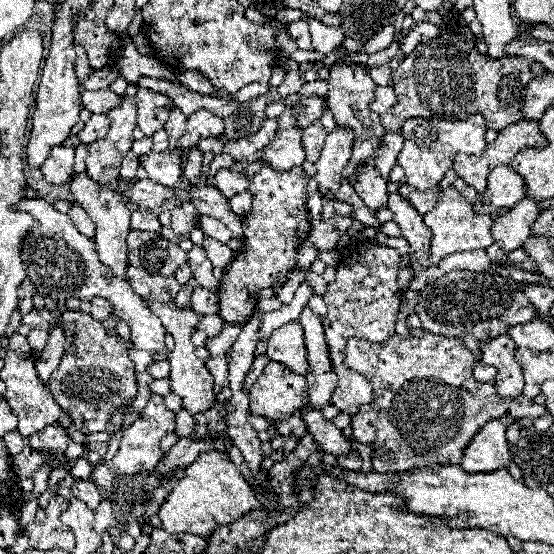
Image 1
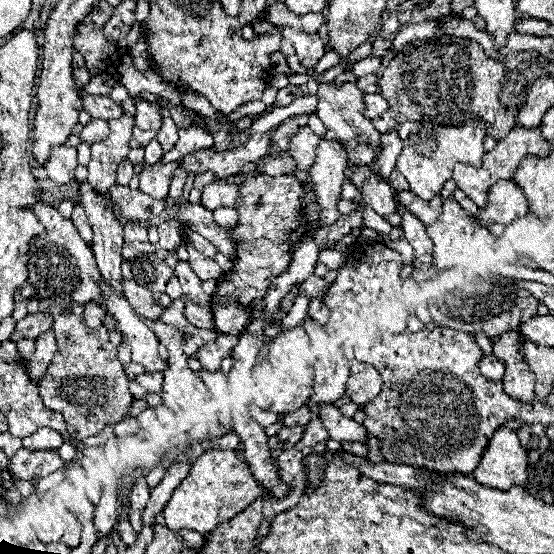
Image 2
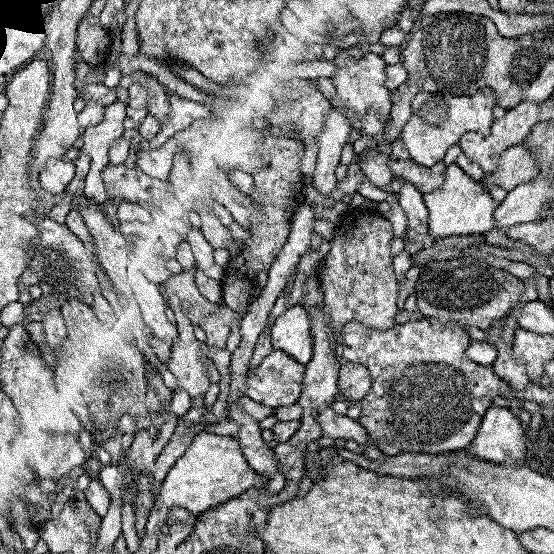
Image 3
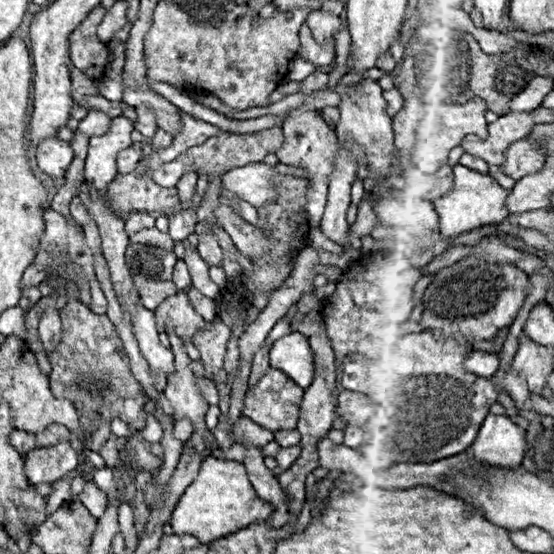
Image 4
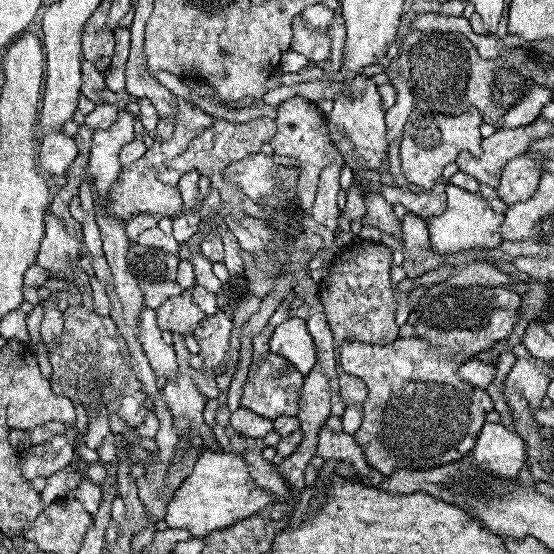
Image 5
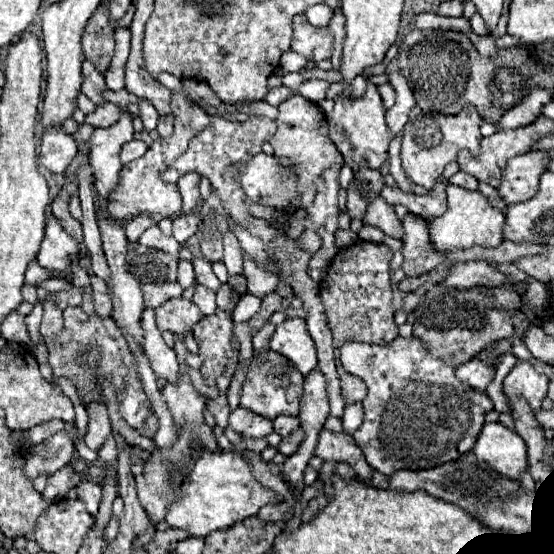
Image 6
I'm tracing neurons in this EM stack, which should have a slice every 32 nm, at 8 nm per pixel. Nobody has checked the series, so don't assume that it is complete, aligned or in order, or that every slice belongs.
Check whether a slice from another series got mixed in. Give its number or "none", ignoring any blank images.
none

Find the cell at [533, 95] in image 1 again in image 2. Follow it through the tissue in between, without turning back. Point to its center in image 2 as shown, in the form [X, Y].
[546, 93]

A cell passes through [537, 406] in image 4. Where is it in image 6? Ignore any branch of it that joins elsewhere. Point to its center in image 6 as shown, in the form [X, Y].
[552, 419]

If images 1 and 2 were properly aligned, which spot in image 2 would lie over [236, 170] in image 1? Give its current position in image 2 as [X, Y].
[220, 186]

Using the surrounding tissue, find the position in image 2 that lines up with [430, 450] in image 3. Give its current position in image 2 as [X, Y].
[435, 467]

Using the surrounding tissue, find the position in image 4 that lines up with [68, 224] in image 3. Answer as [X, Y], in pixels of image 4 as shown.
[71, 213]

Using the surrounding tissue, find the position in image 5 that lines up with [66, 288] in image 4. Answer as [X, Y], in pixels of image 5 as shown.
[67, 291]

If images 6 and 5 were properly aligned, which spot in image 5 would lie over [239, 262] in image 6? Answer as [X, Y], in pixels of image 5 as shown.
[239, 262]

